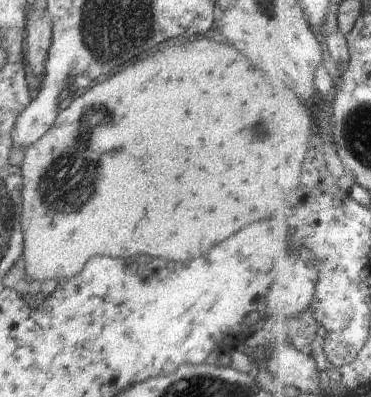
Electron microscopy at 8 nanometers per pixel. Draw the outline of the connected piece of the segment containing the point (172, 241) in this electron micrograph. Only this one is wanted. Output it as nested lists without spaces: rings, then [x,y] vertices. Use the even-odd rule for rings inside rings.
[[[193,39],[193,41],[185,41],[185,43],[177,43],[177,45],[171,45],[167,47],[165,51],[157,51],[155,55],[149,55],[147,59],[143,59],[141,56],[141,61],[133,61],[128,65],[124,66],[125,69],[117,75],[112,75],[100,84],[95,85],[95,87],[87,88],[84,91],[78,93],[70,105],[65,109],[58,112],[55,118],[54,124],[45,132],[45,135],[41,136],[35,143],[29,144],[24,150],[23,165],[20,167],[22,169],[22,183],[21,186],[21,199],[23,200],[23,212],[22,212],[22,230],[24,235],[23,251],[20,255],[25,262],[25,269],[27,272],[26,281],[39,281],[43,283],[46,279],[55,279],[59,281],[60,279],[69,279],[69,275],[75,275],[77,272],[82,270],[85,262],[90,259],[90,257],[97,255],[113,255],[113,257],[135,257],[135,255],[151,255],[151,257],[161,257],[161,259],[167,259],[167,261],[189,261],[189,257],[197,257],[201,253],[205,253],[207,249],[211,249],[213,245],[221,243],[223,239],[227,239],[229,235],[235,235],[239,229],[247,227],[249,223],[255,223],[255,221],[263,221],[263,219],[269,219],[271,215],[274,215],[273,211],[279,213],[279,209],[290,209],[289,203],[291,203],[291,197],[295,191],[302,184],[302,179],[304,178],[303,169],[306,166],[306,160],[308,157],[309,150],[311,149],[312,137],[317,131],[314,123],[314,110],[310,107],[309,103],[301,103],[299,97],[295,95],[295,91],[291,87],[279,87],[279,85],[271,85],[263,79],[263,73],[257,71],[257,67],[253,67],[253,63],[249,63],[249,59],[245,59],[239,51],[235,51],[231,45],[225,45],[225,43],[217,43],[213,39]]]

